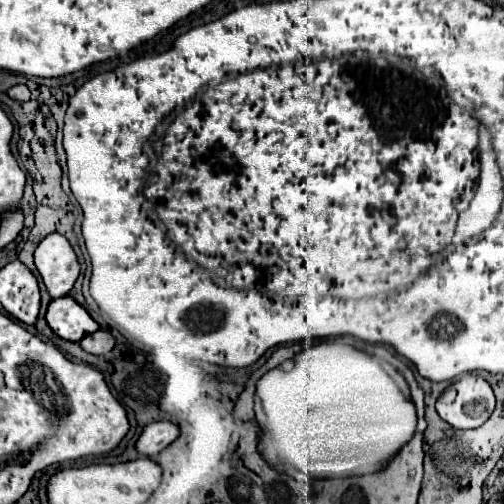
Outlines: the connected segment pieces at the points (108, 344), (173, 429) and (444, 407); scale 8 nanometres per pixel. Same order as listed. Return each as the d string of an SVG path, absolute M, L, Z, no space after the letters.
M97 330L95 334L85 336L81 342L81 348L89 354L107 354L115 346L115 338L107 330Z
M167 420L153 422L145 426L143 434L139 436L137 450L145 456L155 456L163 448L167 448L177 436L179 436L179 426L175 426L173 422L167 422Z
M463 374L443 390L437 400L439 416L455 428L477 428L493 414L495 396L479 374Z

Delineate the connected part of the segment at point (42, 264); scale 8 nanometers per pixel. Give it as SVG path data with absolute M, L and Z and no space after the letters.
M61 234L45 236L35 250L35 266L43 276L51 298L67 296L79 276L79 262L69 244Z

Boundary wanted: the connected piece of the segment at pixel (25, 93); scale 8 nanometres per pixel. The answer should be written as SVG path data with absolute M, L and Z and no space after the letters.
M25 84L11 86L11 88L7 90L7 94L9 94L9 98L13 98L13 100L19 100L19 102L27 102L27 100L29 100L29 96L31 96L31 92L29 92L29 88L27 88Z

